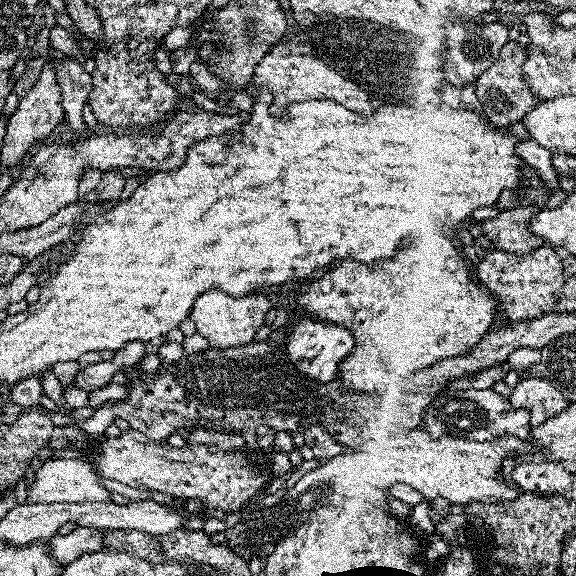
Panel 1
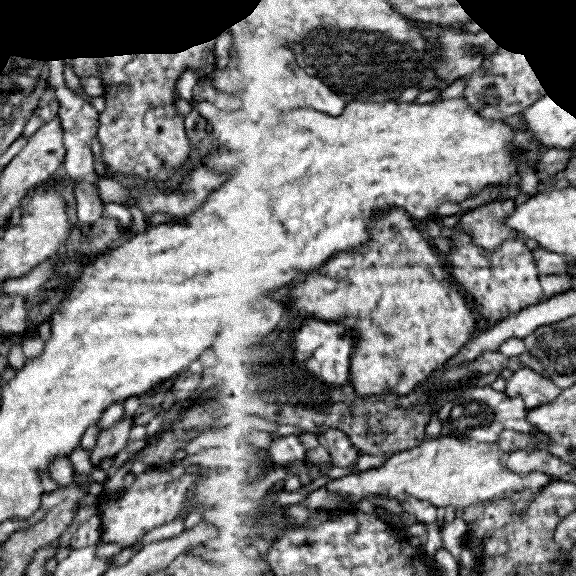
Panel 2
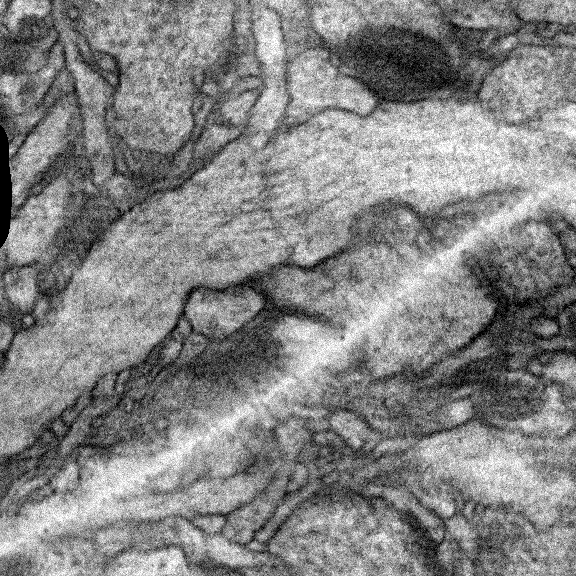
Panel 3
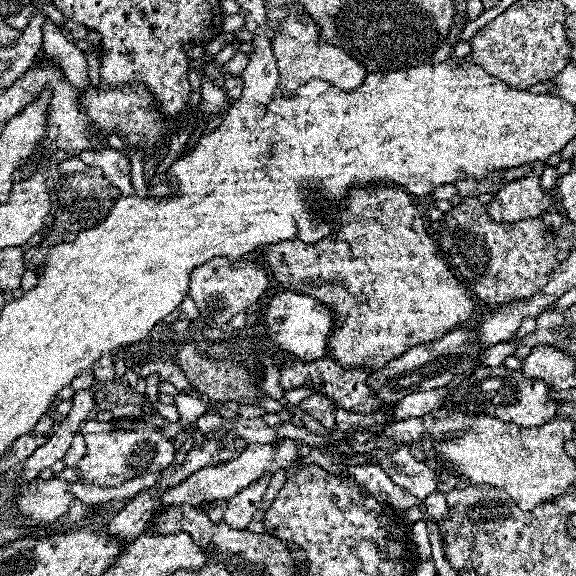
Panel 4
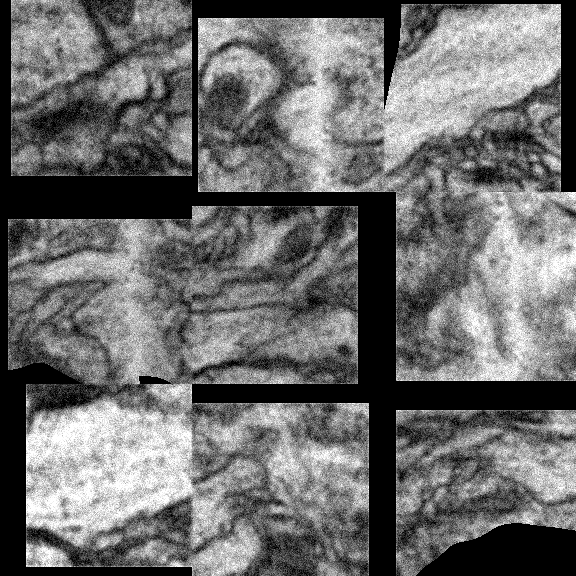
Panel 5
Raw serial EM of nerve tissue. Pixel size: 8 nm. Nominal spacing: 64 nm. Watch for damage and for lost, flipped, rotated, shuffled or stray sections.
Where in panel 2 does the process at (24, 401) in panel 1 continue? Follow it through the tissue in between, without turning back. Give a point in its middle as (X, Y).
(63, 471)

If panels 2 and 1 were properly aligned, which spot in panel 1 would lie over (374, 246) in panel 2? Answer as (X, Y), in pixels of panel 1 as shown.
(390, 265)

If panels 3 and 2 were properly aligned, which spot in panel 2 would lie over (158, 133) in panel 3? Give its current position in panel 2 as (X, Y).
(152, 159)

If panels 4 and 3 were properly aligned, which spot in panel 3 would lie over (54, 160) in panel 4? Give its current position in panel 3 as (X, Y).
(66, 178)

